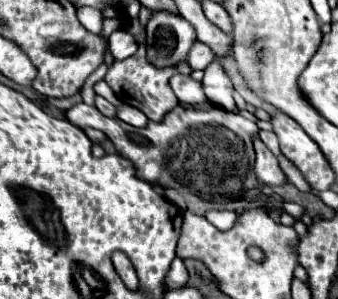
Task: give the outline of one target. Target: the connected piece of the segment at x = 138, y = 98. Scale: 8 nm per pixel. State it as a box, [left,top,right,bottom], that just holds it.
[104,18,180,122]

